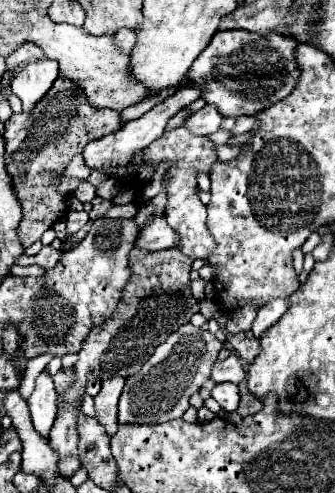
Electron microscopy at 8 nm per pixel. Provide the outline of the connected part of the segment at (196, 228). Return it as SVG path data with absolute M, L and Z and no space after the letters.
M181 125L171 131L165 131L164 136L160 136L160 140L152 142L150 148L144 154L144 164L146 162L152 162L154 166L158 166L160 162L170 162L172 164L170 170L168 170L168 174L172 174L172 180L170 180L170 186L168 186L166 220L180 236L176 248L180 248L182 254L186 254L192 260L194 258L204 260L216 248L214 238L208 234L208 228L206 228L206 206L200 202L200 198L194 192L196 172L210 172L212 164L216 162L214 148L216 146L212 142L208 142L208 138L194 136L184 128L184 125Z

